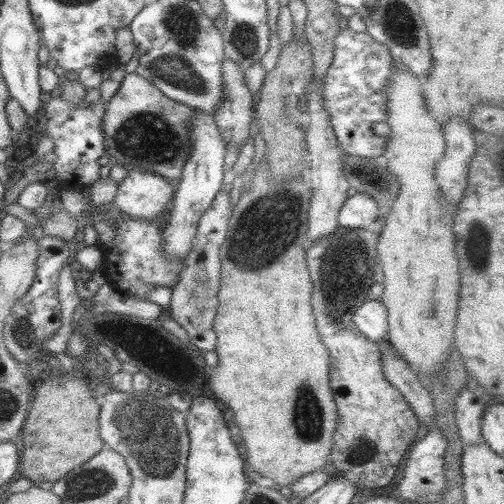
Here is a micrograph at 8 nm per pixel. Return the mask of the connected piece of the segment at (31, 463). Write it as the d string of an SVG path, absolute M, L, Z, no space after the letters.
M71 372L54 373L31 393L32 408L20 434L24 442L21 460L24 478L34 485L54 483L107 448L99 436L99 398L88 380Z

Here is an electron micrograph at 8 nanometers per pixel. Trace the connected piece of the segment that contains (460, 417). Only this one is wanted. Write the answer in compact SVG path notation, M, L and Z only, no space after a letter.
M464 386L456 398L456 427L463 446L486 444L482 437L481 423L484 406L475 400L472 391Z

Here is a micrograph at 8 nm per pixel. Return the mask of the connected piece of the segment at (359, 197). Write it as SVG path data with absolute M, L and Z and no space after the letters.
M356 193L340 209L338 225L348 229L364 229L376 233L383 226L379 223L379 208L366 193Z

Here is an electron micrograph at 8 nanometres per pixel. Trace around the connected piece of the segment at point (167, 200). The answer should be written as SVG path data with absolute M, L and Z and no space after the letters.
M136 169L127 172L117 189L114 205L132 219L144 221L164 217L175 196L165 177Z

